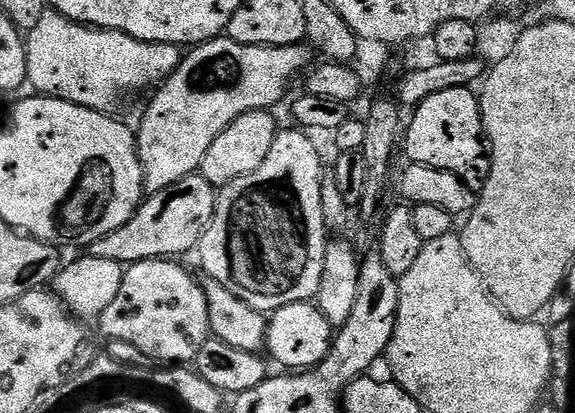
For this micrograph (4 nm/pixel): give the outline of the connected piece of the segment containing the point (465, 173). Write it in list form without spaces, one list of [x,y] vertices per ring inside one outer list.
[[[471,87],[442,90],[441,93],[430,94],[411,113],[412,121],[407,121],[406,131],[402,136],[402,152],[409,157],[411,163],[422,166],[434,166],[438,170],[450,170],[450,174],[458,174],[466,186],[474,190],[483,188],[490,174],[492,158],[487,139],[484,135],[484,123],[480,117],[480,102],[477,93]]]

